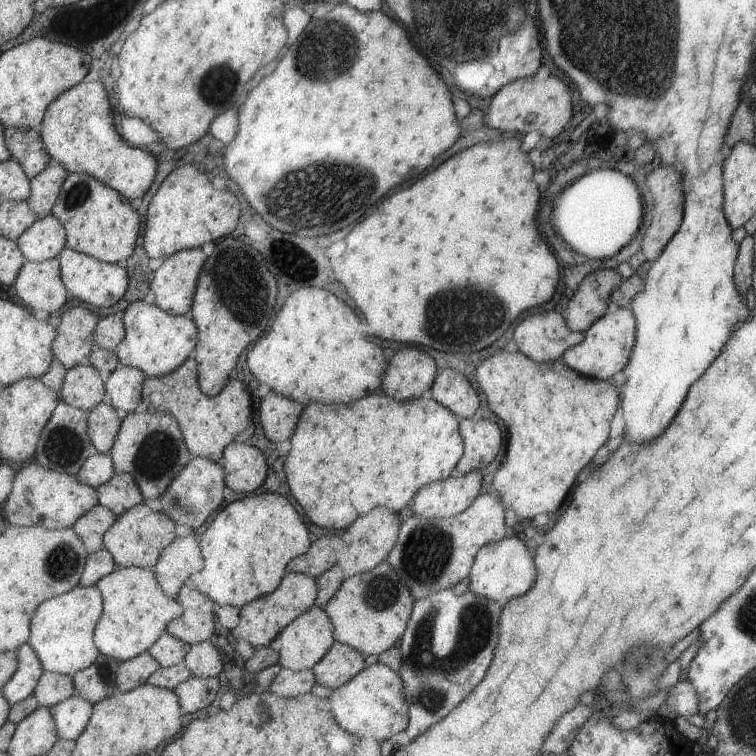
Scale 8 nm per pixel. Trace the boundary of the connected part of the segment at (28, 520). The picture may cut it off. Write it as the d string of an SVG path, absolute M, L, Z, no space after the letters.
M31 460L24 463L13 476L13 485L1 513L8 525L63 529L71 527L79 516L86 514L96 503L95 488L82 484L76 476L42 468Z

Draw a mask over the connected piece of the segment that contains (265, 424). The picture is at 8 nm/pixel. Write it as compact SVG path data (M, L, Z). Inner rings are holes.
M274 391L261 396L257 410L265 437L272 443L290 440L303 408L301 403L284 398Z

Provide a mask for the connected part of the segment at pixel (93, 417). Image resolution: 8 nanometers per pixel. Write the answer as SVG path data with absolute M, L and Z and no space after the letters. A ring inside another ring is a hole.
M103 402L87 412L87 435L96 453L109 453L119 431L120 420L121 413Z

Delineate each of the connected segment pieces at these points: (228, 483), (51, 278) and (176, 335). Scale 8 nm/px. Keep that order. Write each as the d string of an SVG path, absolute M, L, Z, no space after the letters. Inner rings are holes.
M248 442L227 444L222 458L225 487L235 493L249 494L263 484L269 467L265 456Z
M56 258L45 260L44 262L34 262L26 260L21 266L15 278L13 290L21 304L25 304L27 309L45 310L48 314L54 313L66 303L67 290L60 278L59 264Z
M144 300L131 302L123 312L124 338L114 349L120 365L141 370L146 377L169 374L190 358L197 343L197 328L186 315L169 315Z

